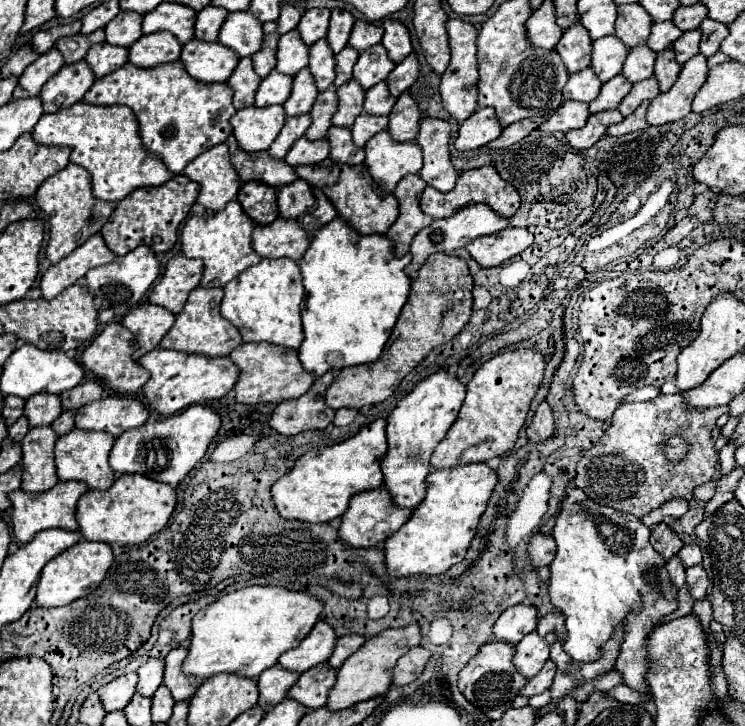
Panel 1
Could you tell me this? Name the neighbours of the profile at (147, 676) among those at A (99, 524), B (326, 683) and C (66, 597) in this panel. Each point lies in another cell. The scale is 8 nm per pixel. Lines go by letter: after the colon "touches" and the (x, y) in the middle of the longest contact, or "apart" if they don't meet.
A: apart
B: apart
C: apart

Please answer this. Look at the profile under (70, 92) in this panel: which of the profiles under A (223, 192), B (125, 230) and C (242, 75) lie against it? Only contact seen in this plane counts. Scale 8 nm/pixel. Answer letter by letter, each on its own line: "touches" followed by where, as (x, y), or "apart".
A: apart
B: apart
C: apart

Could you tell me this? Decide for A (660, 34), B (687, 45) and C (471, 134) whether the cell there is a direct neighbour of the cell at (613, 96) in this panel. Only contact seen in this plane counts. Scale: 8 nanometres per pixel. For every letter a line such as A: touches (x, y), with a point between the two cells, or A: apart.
A: apart
B: apart
C: apart

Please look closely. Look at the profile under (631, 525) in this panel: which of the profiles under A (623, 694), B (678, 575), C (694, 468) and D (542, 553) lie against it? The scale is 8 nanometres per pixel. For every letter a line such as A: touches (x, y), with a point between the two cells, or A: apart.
A: touches (634, 690)
B: touches (670, 576)
C: touches (603, 504)
D: touches (556, 547)

